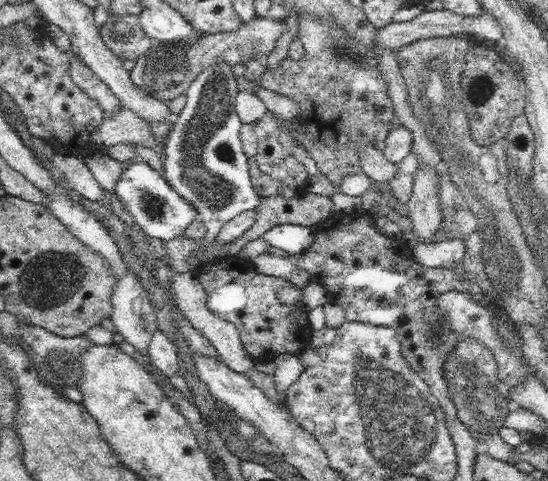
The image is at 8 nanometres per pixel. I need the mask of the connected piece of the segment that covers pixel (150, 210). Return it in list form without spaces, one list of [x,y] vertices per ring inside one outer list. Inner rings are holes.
[[[134,159],[133,164],[121,174],[115,184],[115,192],[142,231],[153,238],[168,241],[181,236],[187,226],[199,218],[197,209],[175,192],[161,173],[141,159]]]

